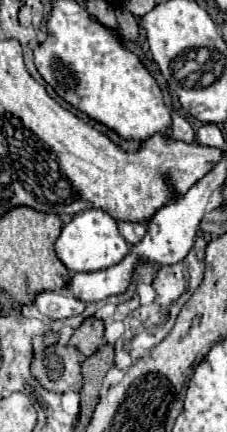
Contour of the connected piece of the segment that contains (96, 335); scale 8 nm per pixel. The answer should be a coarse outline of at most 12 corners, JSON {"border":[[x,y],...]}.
{"border":[[87,317],[69,345],[89,357],[105,343],[103,321]]}

